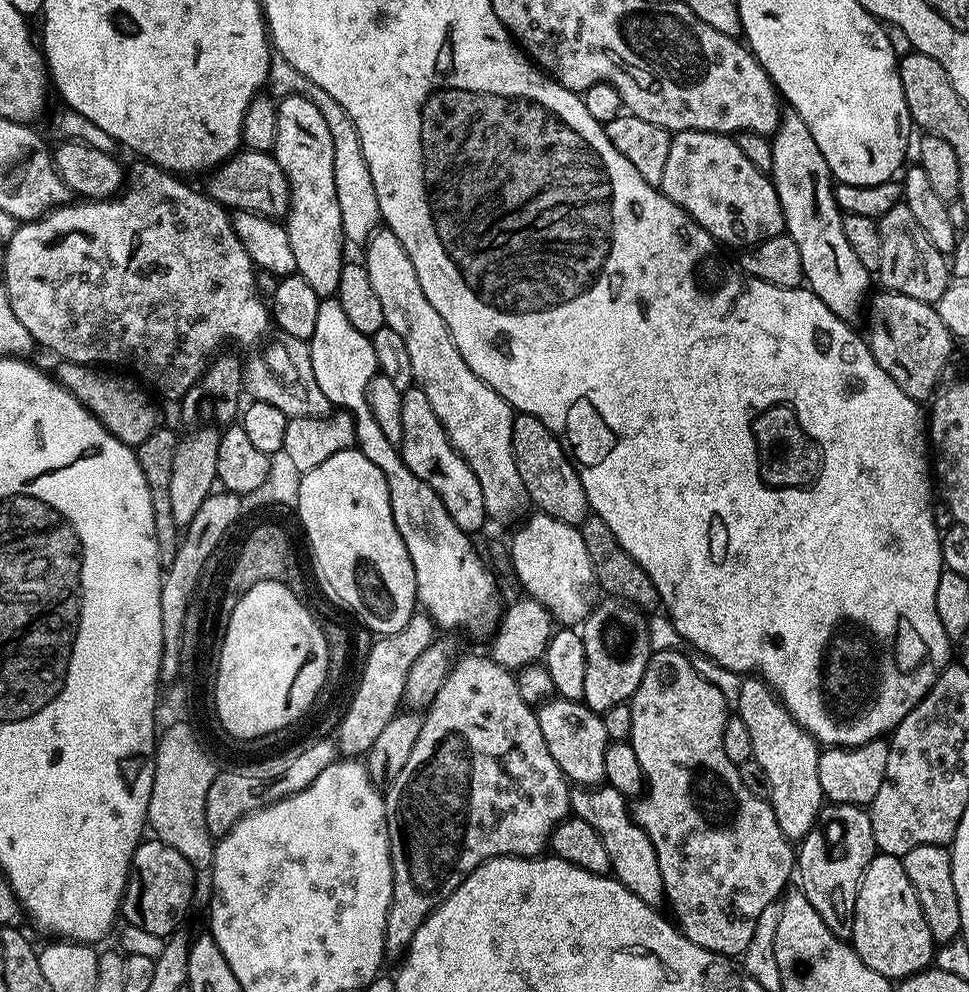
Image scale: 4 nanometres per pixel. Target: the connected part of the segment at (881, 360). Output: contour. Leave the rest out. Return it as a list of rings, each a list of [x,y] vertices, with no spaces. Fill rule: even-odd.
[[[880,290],[874,296],[866,304],[868,349],[874,354],[878,366],[882,366],[882,370],[886,370],[886,374],[898,382],[907,396],[917,402],[924,402],[924,399],[927,401],[937,391],[936,383],[952,356],[952,332],[943,324],[942,318],[931,304],[887,290]]]

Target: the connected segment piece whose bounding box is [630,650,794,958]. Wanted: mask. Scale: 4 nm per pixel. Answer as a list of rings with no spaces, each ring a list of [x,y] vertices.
[[[683,651],[653,652],[630,703],[634,714],[630,743],[634,754],[638,754],[646,785],[646,795],[635,801],[634,819],[654,846],[658,870],[662,872],[664,899],[667,907],[672,907],[671,919],[690,942],[723,956],[743,957],[758,914],[777,903],[789,887],[788,879],[793,879],[793,841],[782,834],[771,803],[752,794],[743,785],[737,764],[726,758],[722,730],[730,706],[722,690],[706,682]]]

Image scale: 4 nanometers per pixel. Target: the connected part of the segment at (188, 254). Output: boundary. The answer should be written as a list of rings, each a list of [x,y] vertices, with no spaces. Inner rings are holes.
[[[147,162],[136,163],[140,164],[127,169],[126,183],[119,194],[106,200],[84,198],[76,202],[80,204],[69,202],[60,205],[59,208],[53,208],[51,212],[36,220],[23,221],[6,241],[6,270],[2,274],[2,286],[8,292],[10,306],[14,306],[18,322],[22,322],[26,330],[30,330],[33,341],[39,347],[41,344],[42,347],[49,348],[54,355],[60,356],[61,361],[73,360],[76,364],[115,366],[120,370],[133,368],[137,372],[135,375],[153,393],[161,392],[176,402],[200,381],[204,369],[227,345],[224,344],[227,340],[241,340],[242,343],[248,344],[251,340],[258,339],[264,331],[267,333],[270,328],[270,308],[256,291],[256,268],[250,254],[246,252],[238,234],[235,233],[229,209],[209,198],[203,191],[195,192],[190,185],[183,184],[180,181],[183,179],[177,178],[173,173]]]

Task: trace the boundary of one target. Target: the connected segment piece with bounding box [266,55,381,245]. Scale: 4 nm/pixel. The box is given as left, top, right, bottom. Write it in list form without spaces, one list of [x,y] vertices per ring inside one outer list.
[[[273,55],[266,81],[269,93],[276,98],[290,95],[306,95],[324,118],[326,126],[330,126],[330,138],[334,142],[334,190],[338,190],[338,210],[342,210],[342,230],[344,239],[349,245],[363,245],[381,223],[378,194],[374,194],[374,178],[370,178],[370,166],[366,166],[366,158],[362,154],[362,142],[358,138],[358,130],[354,122],[340,107],[334,98],[316,84],[309,84],[304,75],[298,74],[282,57]]]

